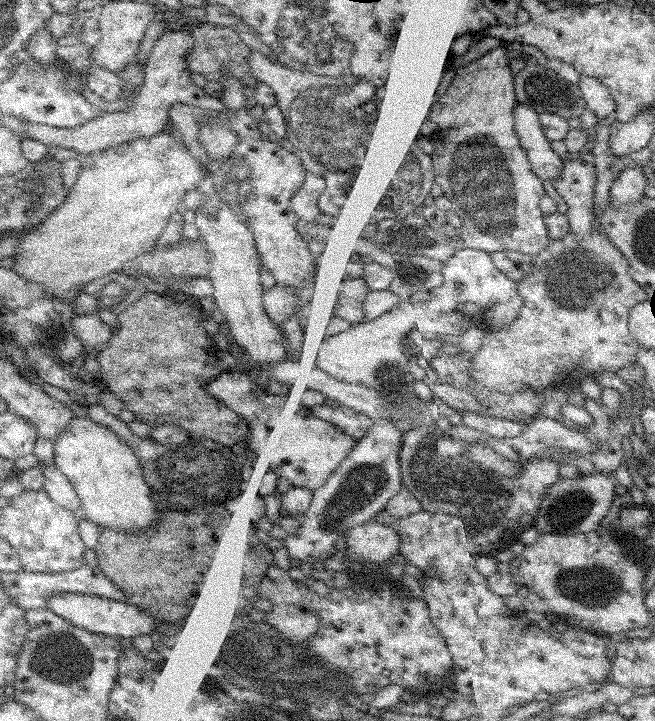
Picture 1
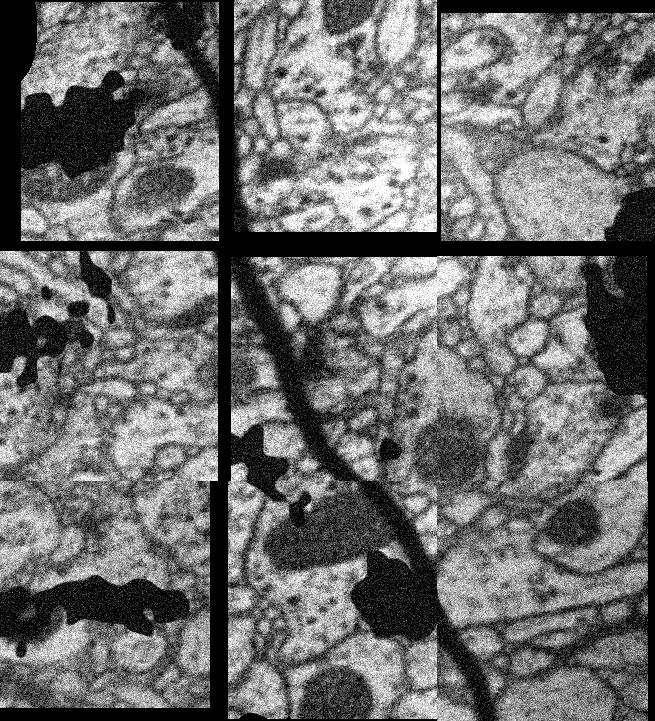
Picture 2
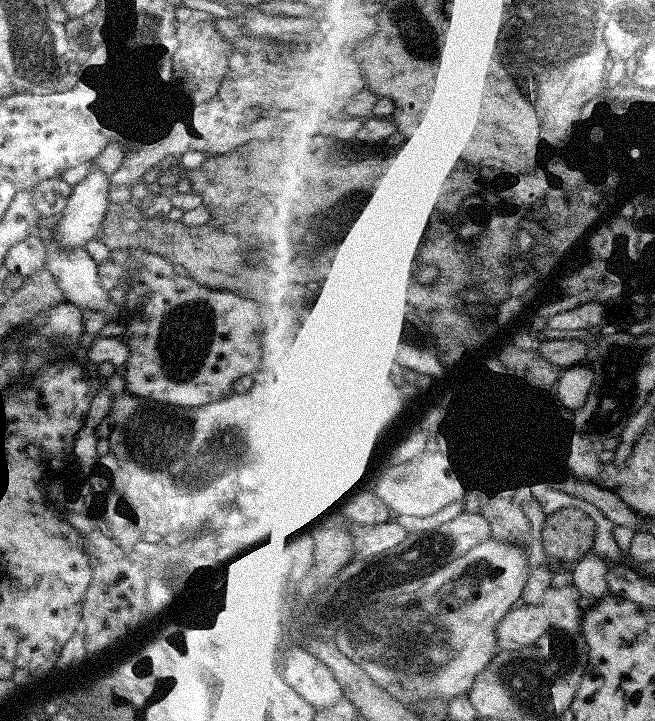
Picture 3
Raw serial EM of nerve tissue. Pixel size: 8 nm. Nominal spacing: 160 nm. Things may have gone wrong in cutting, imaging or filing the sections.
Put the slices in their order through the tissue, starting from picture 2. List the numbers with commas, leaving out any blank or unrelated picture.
2, 1, 3

